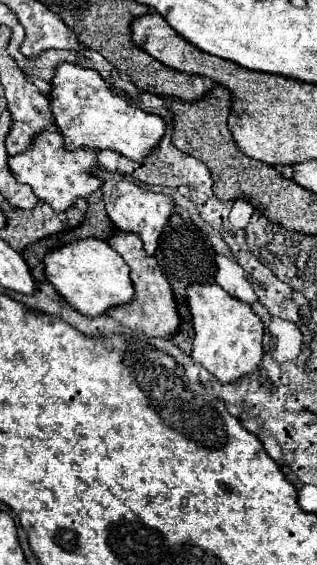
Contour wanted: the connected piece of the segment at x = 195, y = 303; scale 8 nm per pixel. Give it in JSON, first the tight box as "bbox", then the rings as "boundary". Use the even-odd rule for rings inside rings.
{"bbox":[186,283,264,381],"boundary":[[[194,283],[186,289],[188,309],[192,313],[192,357],[200,361],[218,381],[238,381],[254,371],[262,359],[264,325],[248,303],[232,297],[216,283]]]}

